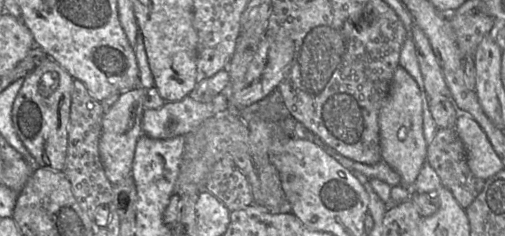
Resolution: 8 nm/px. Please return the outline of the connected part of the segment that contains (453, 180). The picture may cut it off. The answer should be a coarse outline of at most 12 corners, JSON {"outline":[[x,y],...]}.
{"outline":[[454,128],[438,129],[426,162],[463,209],[485,180]]}

